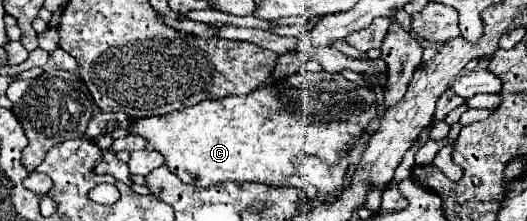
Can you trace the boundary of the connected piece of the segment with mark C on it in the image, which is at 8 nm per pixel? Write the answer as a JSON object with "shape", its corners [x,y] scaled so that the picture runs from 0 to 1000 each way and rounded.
{"shape":[[[571,326],[541,353],[529,380],[488,398],[469,434],[431,434],[419,452],[389,452],[362,489],[294,525],[260,534],[249,561],[249,597],[279,633],[279,670],[298,679],[313,715],[313,751],[347,824],[393,851],[427,814],[442,824],[510,824],[526,842],[552,842],[560,787],[560,715],[567,688],[605,706],[613,733],[632,742],[643,724],[643,688],[670,661],[674,624],[715,525],[712,416],[693,407],[647,335],[624,326]]]}

